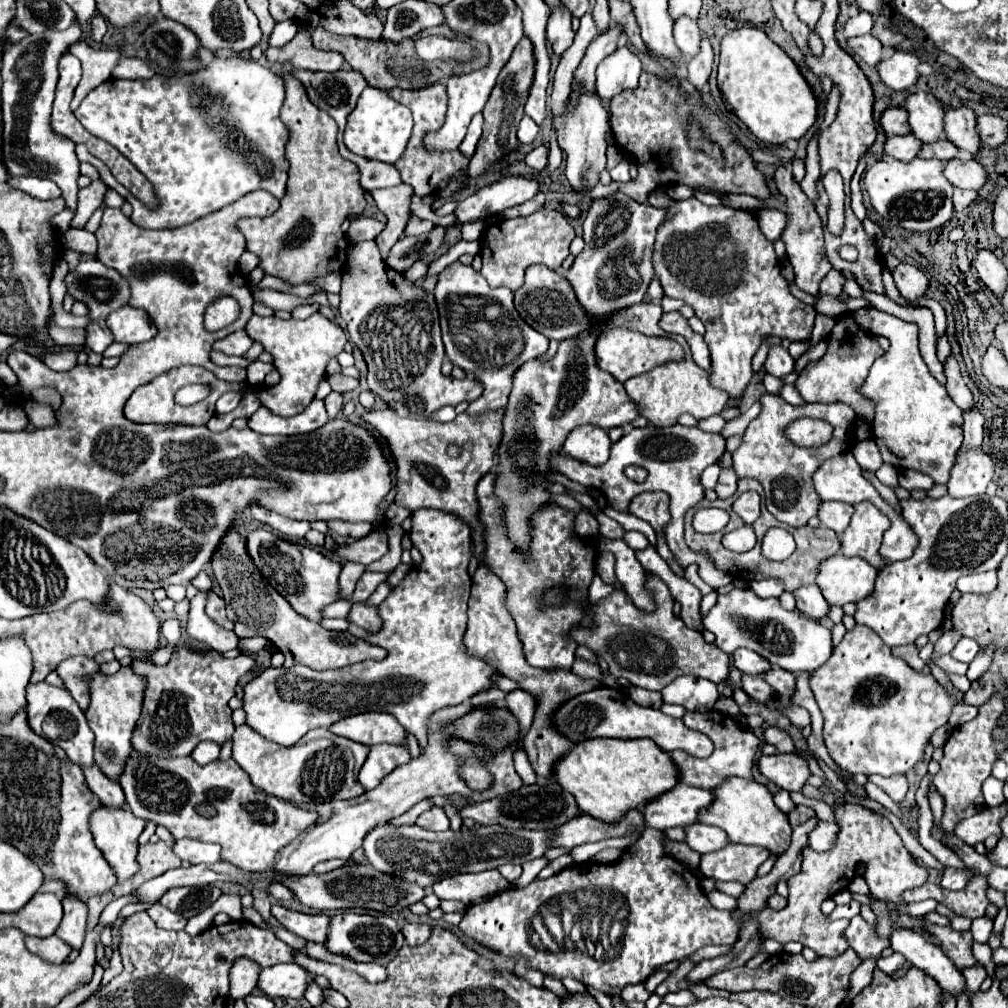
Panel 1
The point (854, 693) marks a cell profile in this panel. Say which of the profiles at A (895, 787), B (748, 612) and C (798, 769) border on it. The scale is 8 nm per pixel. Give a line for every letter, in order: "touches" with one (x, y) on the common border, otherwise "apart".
A: touches (886, 776)
B: touches (824, 662)
C: apart

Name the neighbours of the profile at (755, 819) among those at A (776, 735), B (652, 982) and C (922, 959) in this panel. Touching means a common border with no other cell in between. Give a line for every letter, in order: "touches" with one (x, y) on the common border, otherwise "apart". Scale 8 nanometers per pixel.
A: apart
B: apart
C: apart

